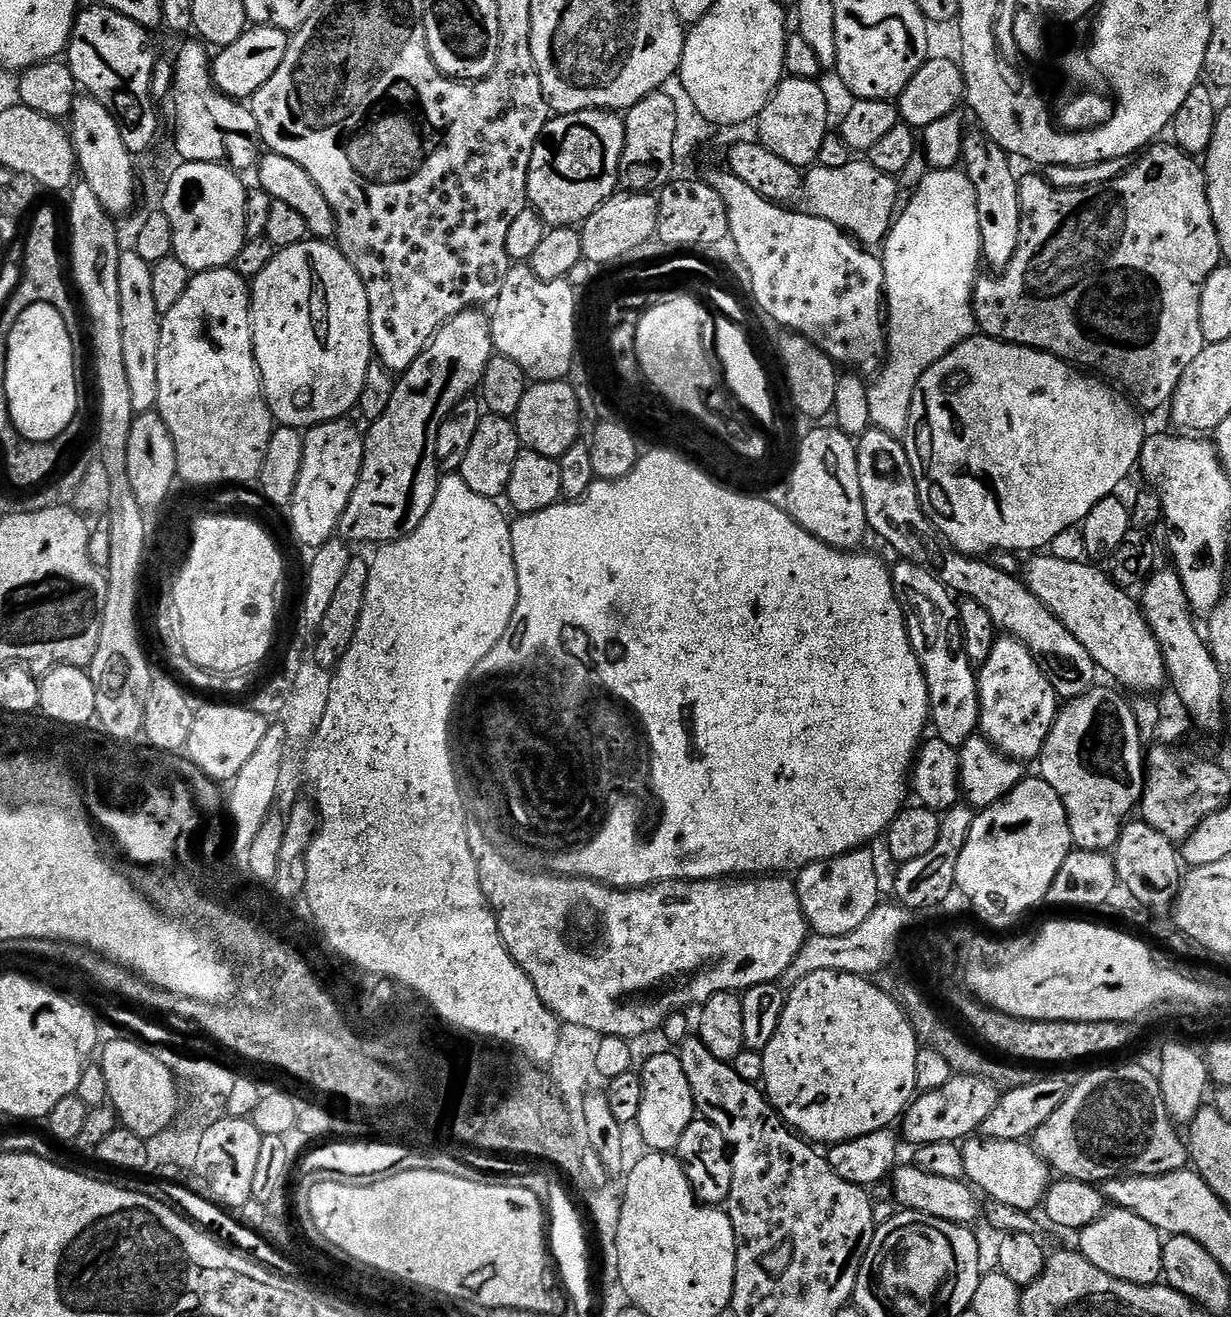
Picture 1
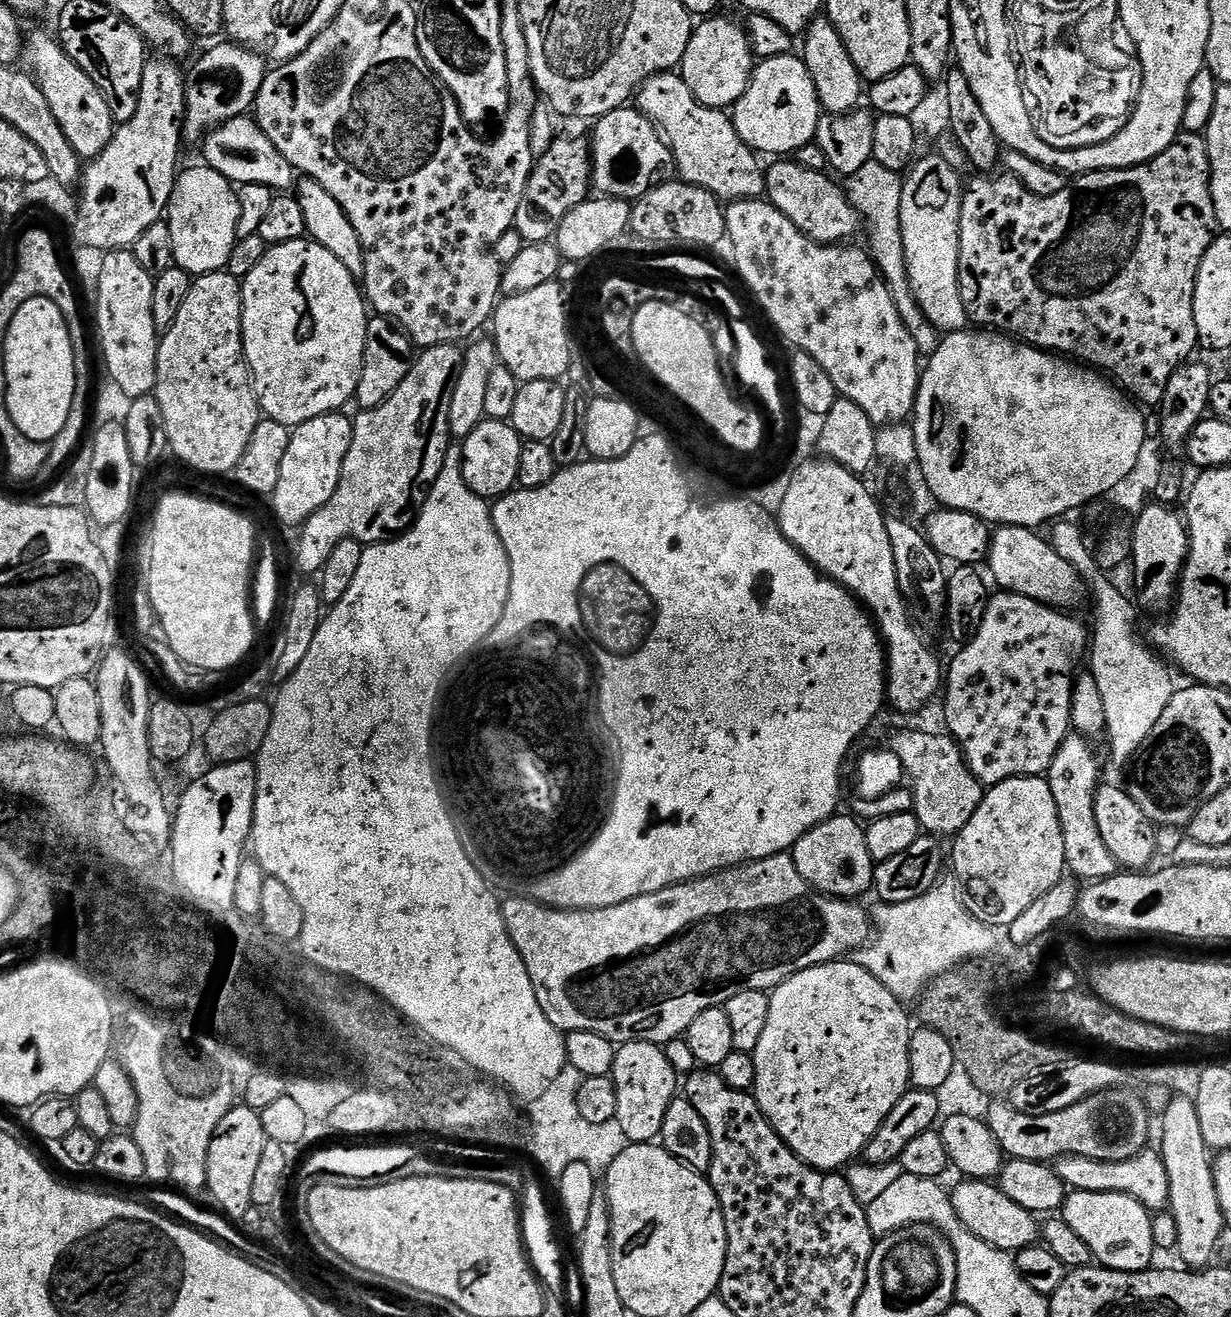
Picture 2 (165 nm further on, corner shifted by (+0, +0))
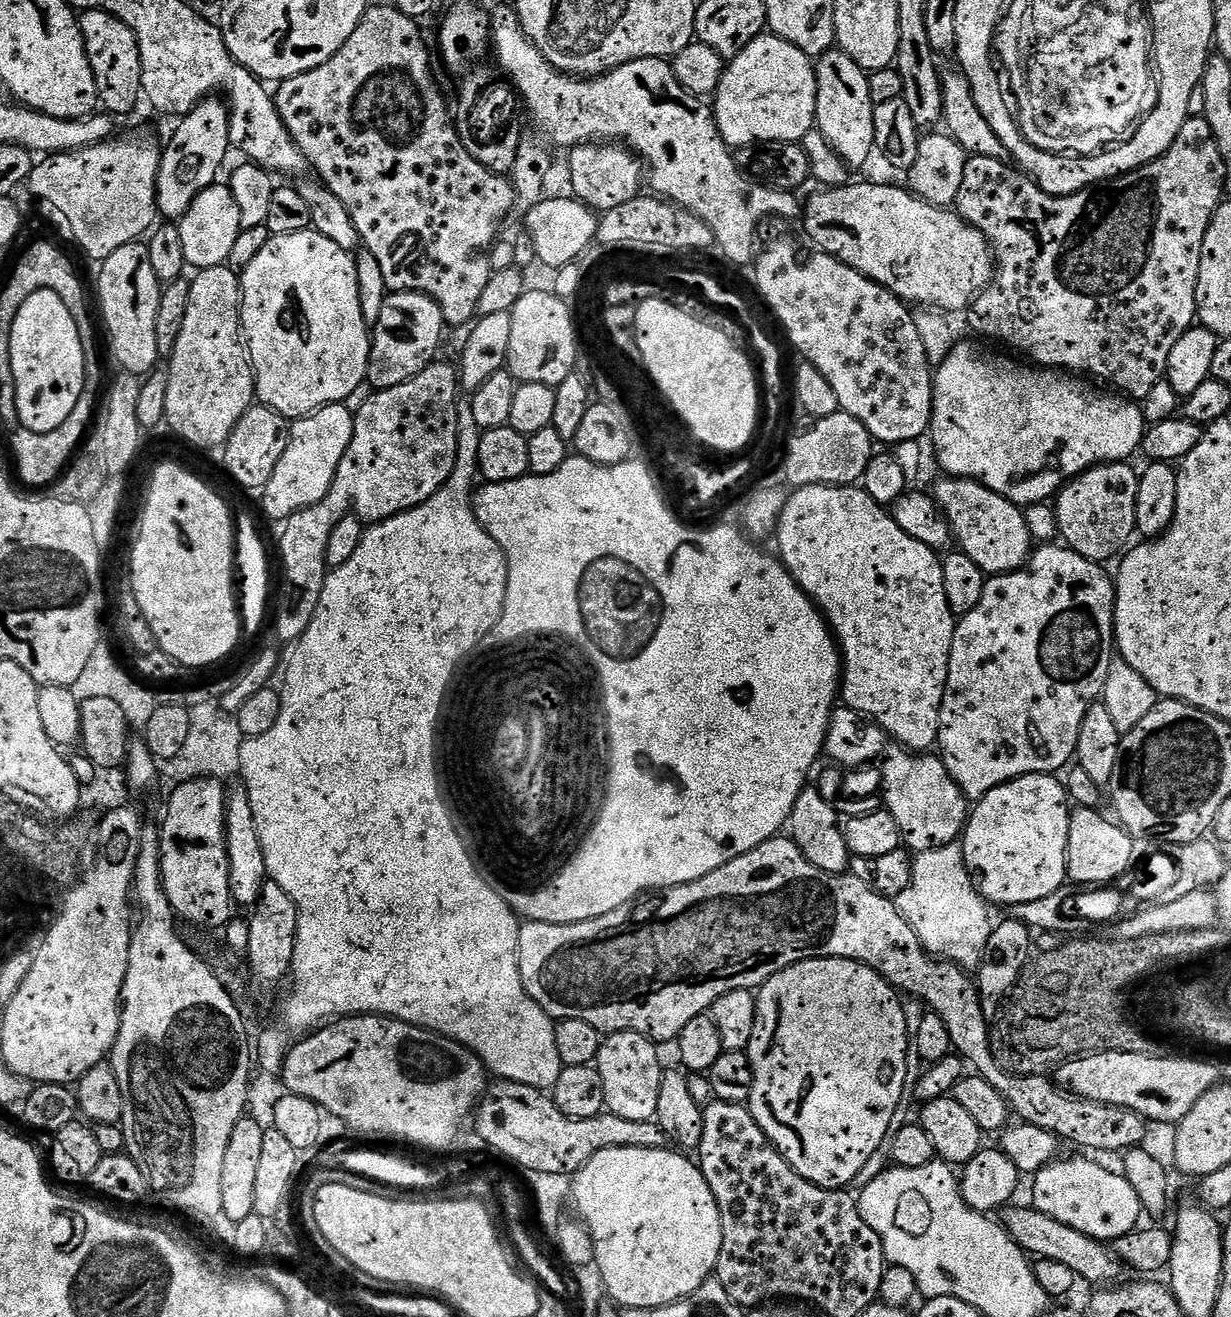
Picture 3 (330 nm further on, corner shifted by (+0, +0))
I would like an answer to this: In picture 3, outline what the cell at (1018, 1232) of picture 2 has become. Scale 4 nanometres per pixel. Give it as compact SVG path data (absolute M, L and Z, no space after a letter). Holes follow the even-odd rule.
M1009 1207L1003 1213L1005 1216L1002 1216L1002 1223L1014 1238L1016 1245L1028 1253L1029 1257L1062 1262L1066 1266L1070 1266L1070 1270L1074 1270L1074 1274L1081 1281L1089 1280L1090 1283L1096 1284L1095 1286L1108 1286L1121 1279L1122 1265L1113 1256L1112 1249L1107 1243L1090 1238L1086 1234L1050 1218L1050 1214L1042 1214L1034 1207L1016 1207Z

